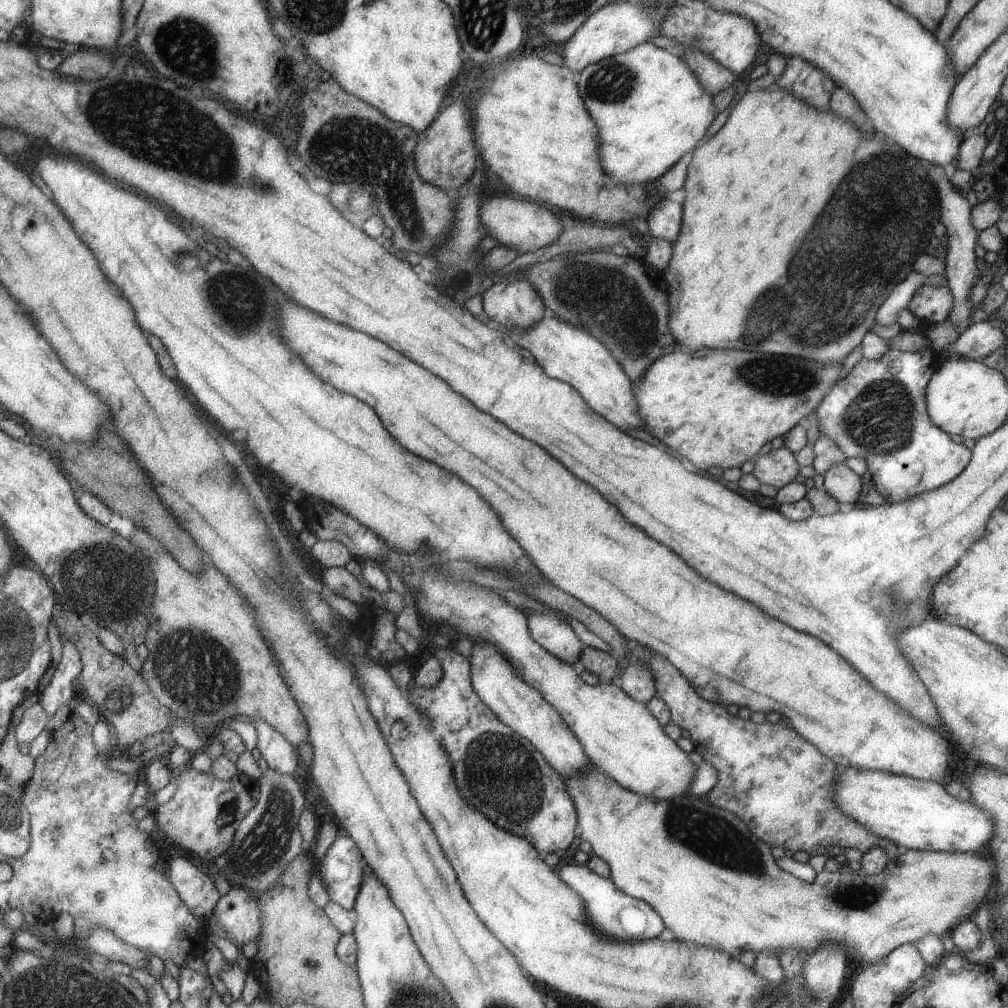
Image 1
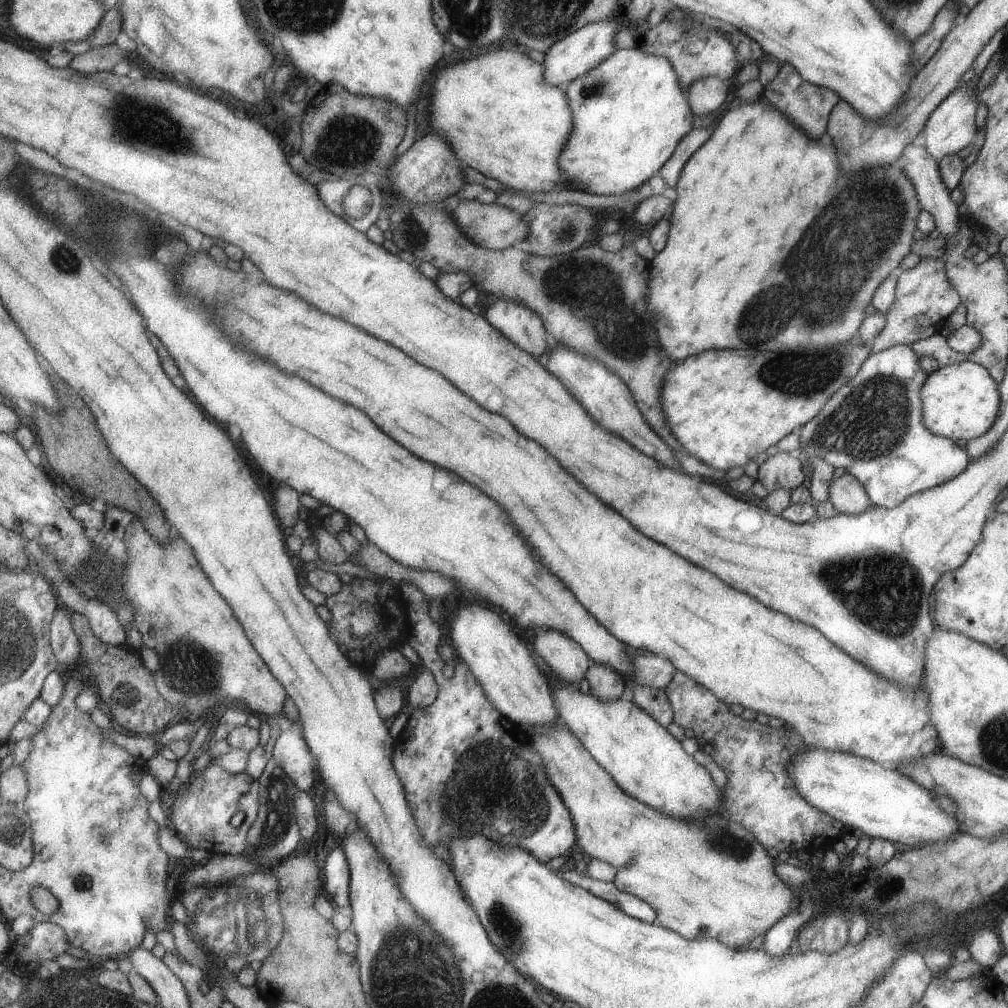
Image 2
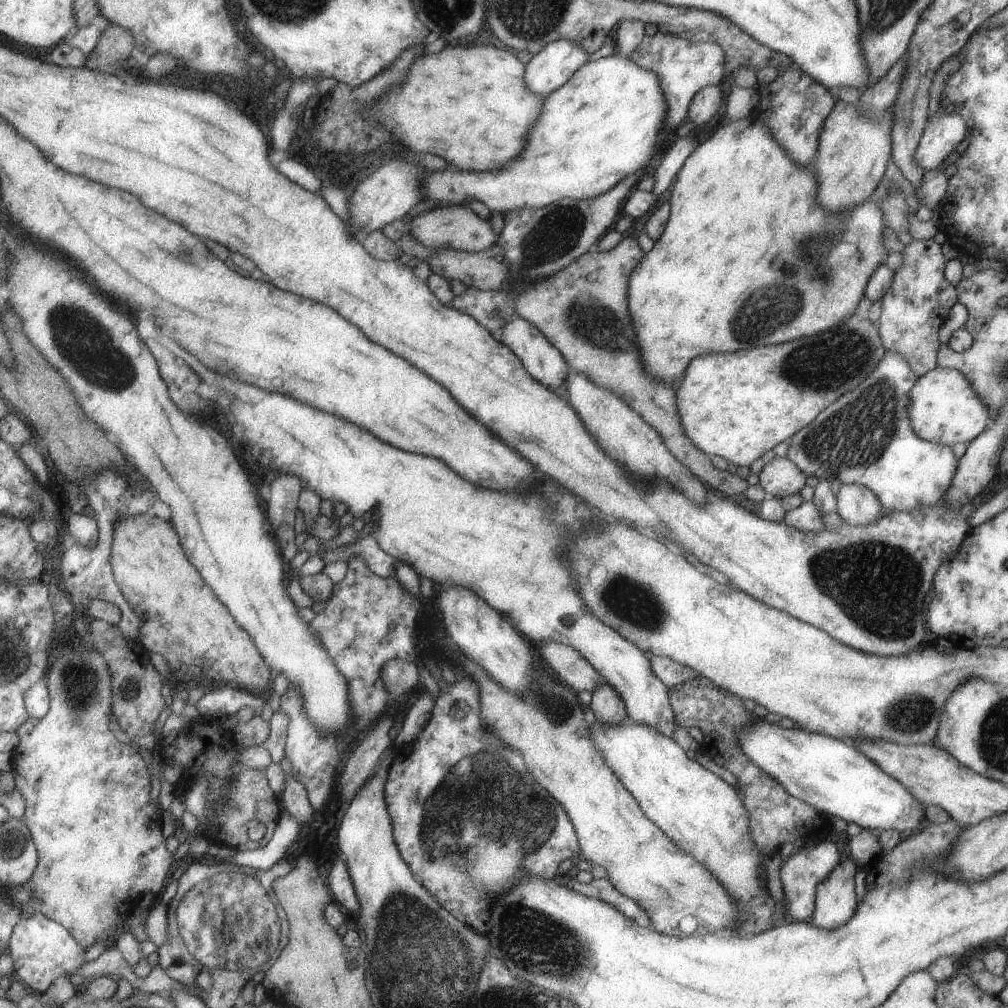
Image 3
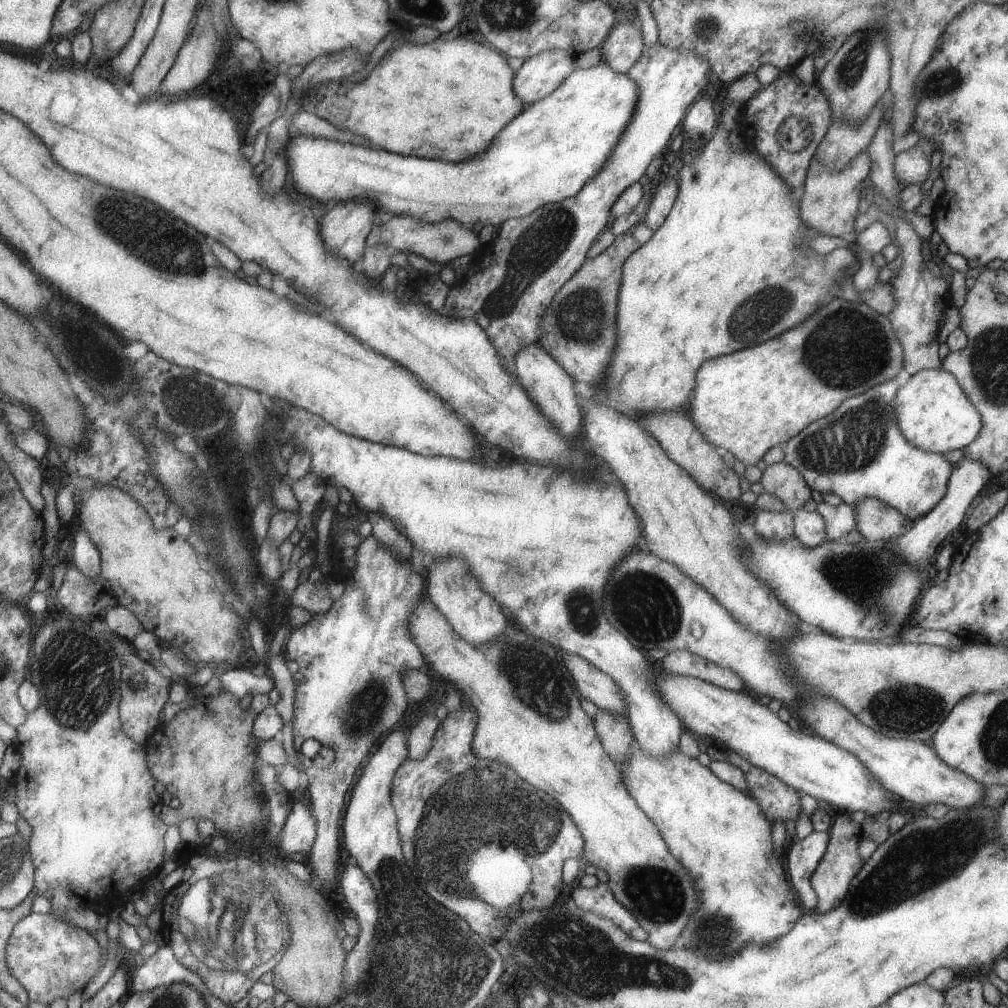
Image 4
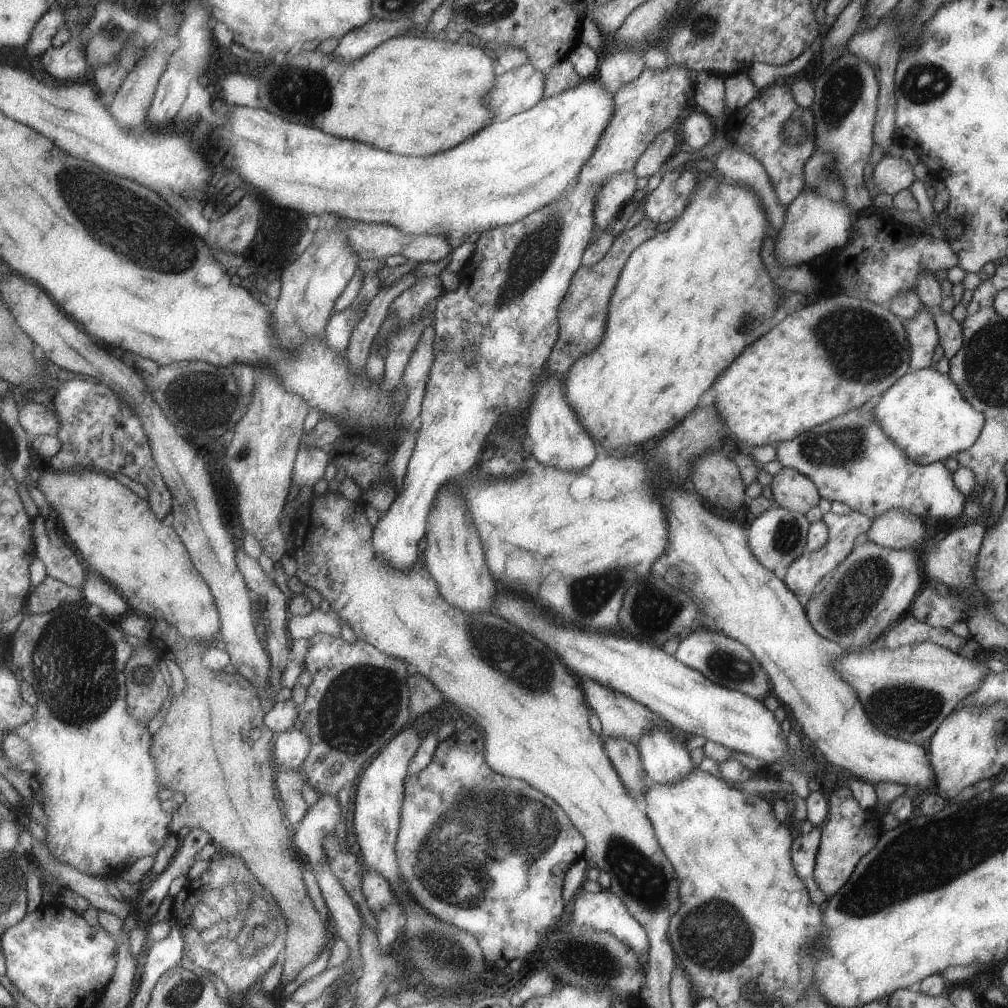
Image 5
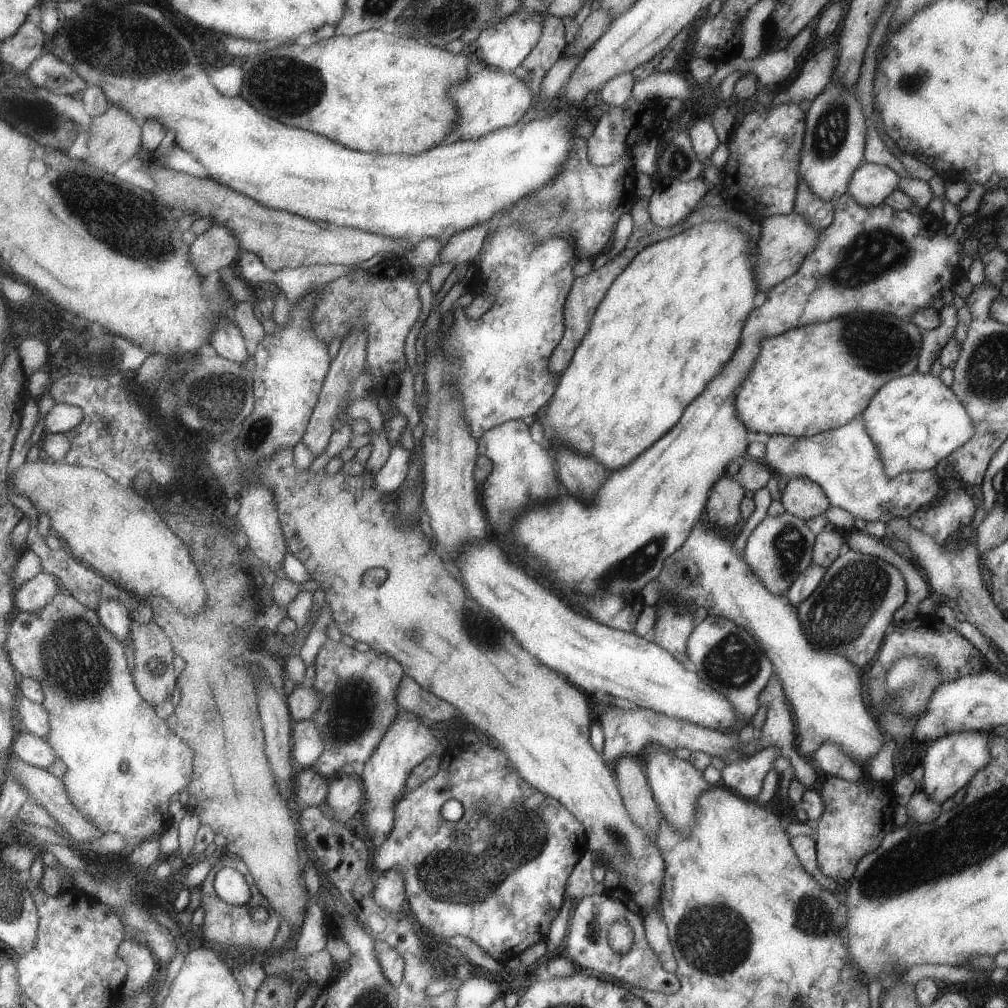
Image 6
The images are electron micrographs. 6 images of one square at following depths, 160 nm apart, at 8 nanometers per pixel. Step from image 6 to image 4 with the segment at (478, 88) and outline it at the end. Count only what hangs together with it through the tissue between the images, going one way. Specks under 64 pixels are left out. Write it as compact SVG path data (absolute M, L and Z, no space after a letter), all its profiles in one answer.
M553 49L525 59L512 75L512 92L525 107L547 96L574 69L574 58Z

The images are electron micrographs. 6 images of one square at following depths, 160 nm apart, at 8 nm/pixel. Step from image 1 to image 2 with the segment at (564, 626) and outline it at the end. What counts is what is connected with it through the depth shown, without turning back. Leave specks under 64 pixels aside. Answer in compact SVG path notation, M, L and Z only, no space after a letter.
M536 630L533 644L534 652L539 655L548 670L561 681L577 686L585 678L592 660L583 649L569 637L560 632Z

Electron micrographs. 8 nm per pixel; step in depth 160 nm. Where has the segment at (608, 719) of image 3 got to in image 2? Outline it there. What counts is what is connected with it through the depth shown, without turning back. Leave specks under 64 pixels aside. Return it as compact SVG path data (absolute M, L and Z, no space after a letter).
M593 663L588 668L585 676L589 692L602 701L614 701L619 699L623 688L625 688L625 680L603 665Z

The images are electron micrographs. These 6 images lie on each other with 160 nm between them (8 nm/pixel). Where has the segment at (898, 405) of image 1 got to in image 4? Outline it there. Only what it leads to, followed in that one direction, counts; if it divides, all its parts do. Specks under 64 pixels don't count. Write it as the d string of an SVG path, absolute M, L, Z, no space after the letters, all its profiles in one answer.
M901 371L887 382L841 402L833 414L810 422L799 434L781 445L782 461L798 470L807 486L821 495L835 494L843 503L853 506L867 497L879 499L897 509L910 523L925 516L945 496L952 466L943 454L919 450L903 438L890 404L899 385L907 379L907 374Z

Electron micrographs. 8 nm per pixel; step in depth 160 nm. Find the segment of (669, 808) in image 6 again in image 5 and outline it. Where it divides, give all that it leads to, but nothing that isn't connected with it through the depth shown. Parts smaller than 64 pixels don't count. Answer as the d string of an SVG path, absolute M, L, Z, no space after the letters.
M654 727L641 737L636 747L645 774L653 783L675 784L695 768L685 749L685 741L675 736L673 730Z

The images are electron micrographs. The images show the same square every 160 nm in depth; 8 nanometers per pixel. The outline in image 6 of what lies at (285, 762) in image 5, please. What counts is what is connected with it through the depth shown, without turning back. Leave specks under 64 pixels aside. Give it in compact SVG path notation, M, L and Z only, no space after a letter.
M313 720L293 723L293 760L299 768L314 766L325 751L325 740Z

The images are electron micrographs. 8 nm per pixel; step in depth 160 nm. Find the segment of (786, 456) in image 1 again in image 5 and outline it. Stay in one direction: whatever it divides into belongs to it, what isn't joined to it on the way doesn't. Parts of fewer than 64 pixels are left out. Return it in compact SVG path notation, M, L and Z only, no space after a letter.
M781 467L770 484L775 506L805 514L819 502L813 482L792 468Z

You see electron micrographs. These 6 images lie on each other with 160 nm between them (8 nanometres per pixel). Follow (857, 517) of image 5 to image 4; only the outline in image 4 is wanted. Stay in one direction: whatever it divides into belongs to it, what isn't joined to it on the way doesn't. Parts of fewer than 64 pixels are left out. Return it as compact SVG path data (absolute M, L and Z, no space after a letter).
M843 502L837 506L817 503L816 511L824 520L825 540L827 541L841 541L847 533L856 530L857 510L853 505Z

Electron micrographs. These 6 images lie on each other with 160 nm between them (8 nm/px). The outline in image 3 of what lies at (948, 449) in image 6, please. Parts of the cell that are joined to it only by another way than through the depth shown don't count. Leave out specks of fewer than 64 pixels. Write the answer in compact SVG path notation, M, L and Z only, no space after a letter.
M933 367L917 377L908 399L910 427L921 440L952 447L956 442L968 444L987 428L988 409L958 370Z

